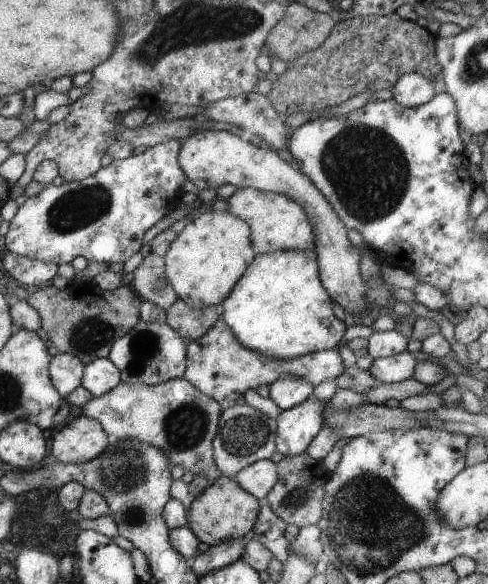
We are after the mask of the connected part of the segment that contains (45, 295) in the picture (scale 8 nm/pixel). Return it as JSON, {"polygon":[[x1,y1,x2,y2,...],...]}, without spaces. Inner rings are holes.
{"polygon":[[69,281,62,289,44,285,27,302,41,317,41,327,49,335,48,344,54,352,68,352,85,366,96,358,108,358,116,340,126,335,139,321,142,299,131,285,121,285,114,291,100,290,91,283]]}

